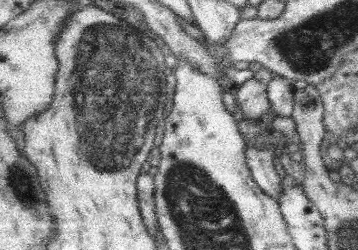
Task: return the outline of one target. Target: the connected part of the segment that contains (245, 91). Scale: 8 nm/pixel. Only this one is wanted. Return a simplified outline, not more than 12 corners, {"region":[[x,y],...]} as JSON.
{"region":[[254,77],[233,88],[247,119],[260,122],[271,109],[266,85]]}

